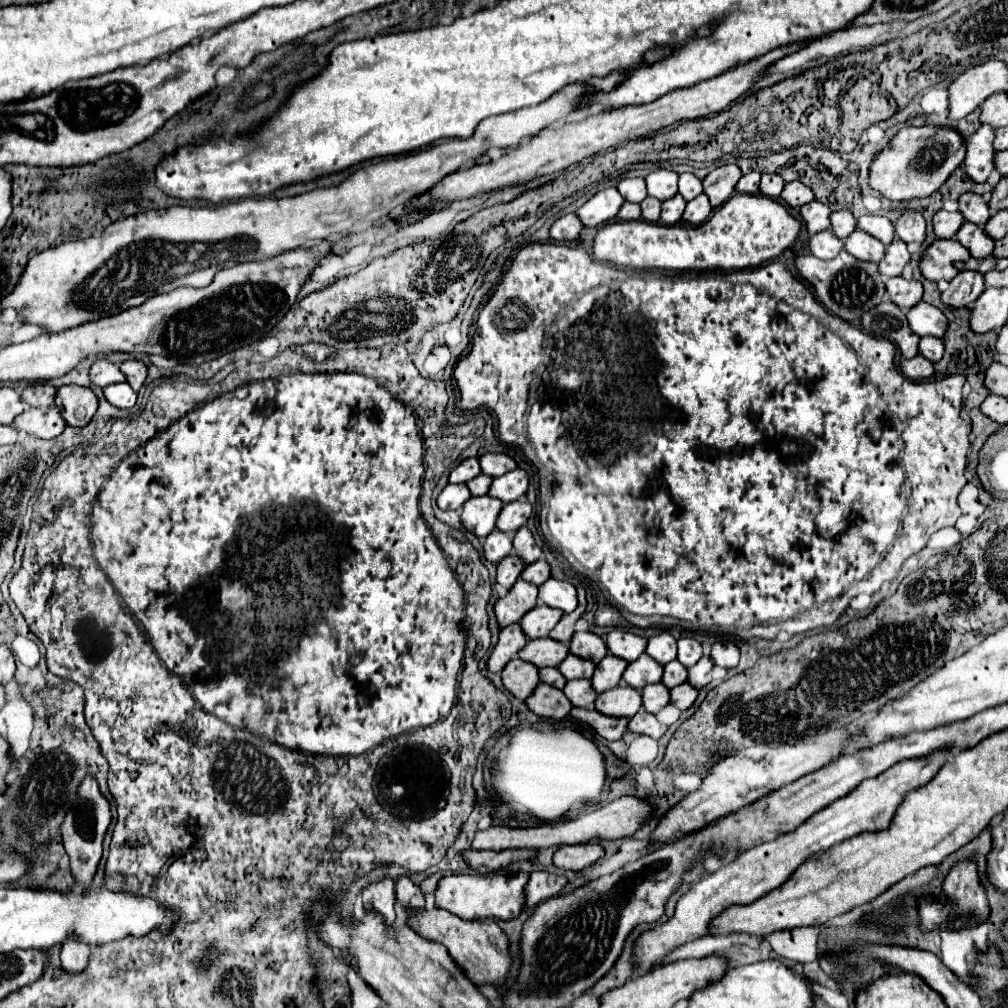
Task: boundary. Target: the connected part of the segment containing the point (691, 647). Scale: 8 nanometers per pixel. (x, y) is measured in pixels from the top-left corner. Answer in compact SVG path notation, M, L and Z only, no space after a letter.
M680 638L678 640L678 660L690 668L692 664L696 664L702 656L702 644L694 638Z

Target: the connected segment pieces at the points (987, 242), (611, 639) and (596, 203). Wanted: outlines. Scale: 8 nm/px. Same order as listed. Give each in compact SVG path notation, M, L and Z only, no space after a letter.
M964 222L962 228L958 230L956 238L966 248L970 248L970 254L974 258L986 258L986 256L992 256L992 252L994 252L994 238L990 238L986 234L986 230L982 226L978 226L978 224Z
M612 630L606 640L608 652L628 662L634 662L646 650L646 644L648 644L646 638L636 636L632 632L622 632L622 630Z
M606 188L594 194L582 208L578 208L576 214L580 216L584 226L598 226L602 222L616 218L624 202L626 200L618 194L616 188Z

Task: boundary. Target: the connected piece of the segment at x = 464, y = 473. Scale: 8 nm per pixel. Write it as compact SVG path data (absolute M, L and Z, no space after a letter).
M466 458L462 460L452 472L450 472L450 482L458 484L458 482L468 482L474 476L480 474L480 462L478 458Z

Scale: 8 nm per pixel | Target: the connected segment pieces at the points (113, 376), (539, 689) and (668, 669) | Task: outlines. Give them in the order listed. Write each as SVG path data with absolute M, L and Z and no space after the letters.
M98 358L98 360L92 364L92 368L90 368L90 380L92 380L92 384L104 388L104 386L108 386L108 384L124 382L126 376L122 374L120 366L114 364L112 360L108 360L108 358Z
M544 682L536 686L532 696L526 700L526 704L536 716L554 718L554 720L566 718L572 710L572 702L566 698L566 694Z
M672 660L670 664L664 666L664 676L662 676L662 684L666 684L668 688L674 688L682 682L686 682L688 678L688 670L682 668L682 664L678 660Z

